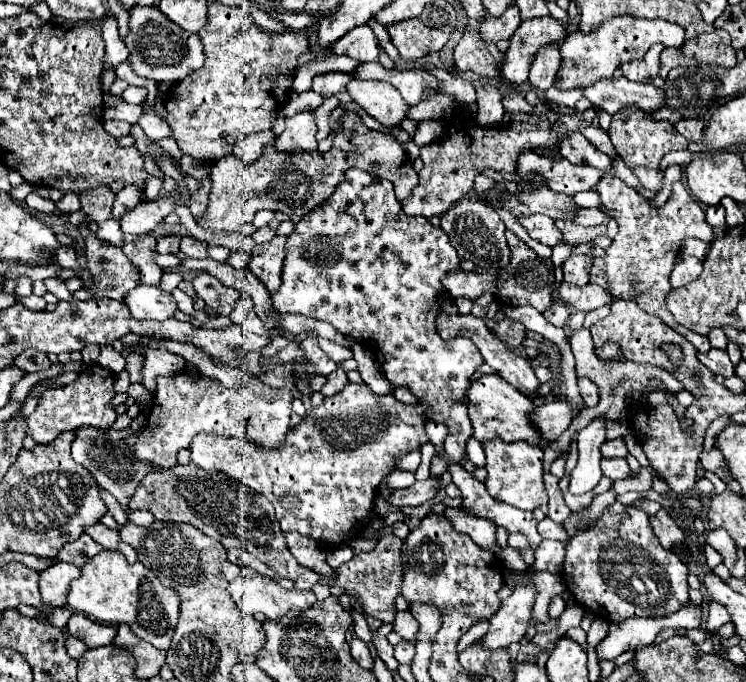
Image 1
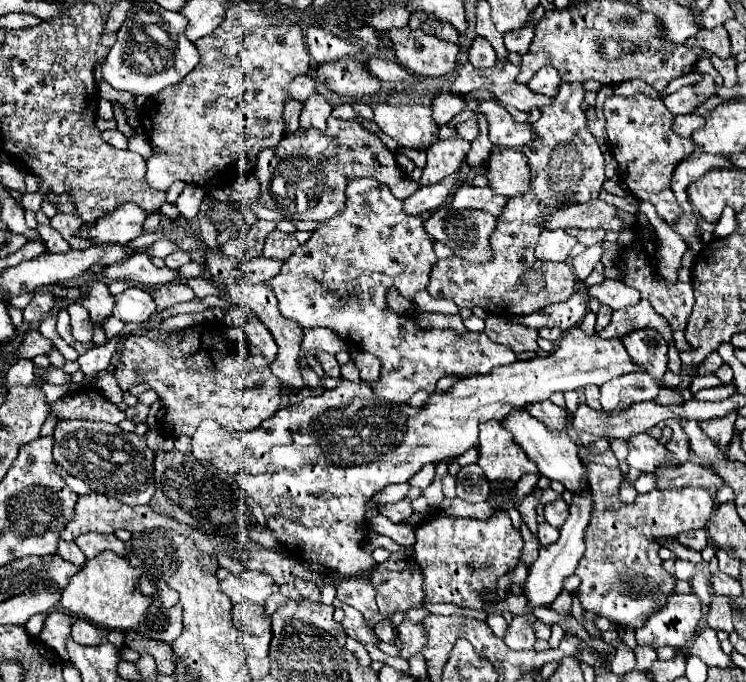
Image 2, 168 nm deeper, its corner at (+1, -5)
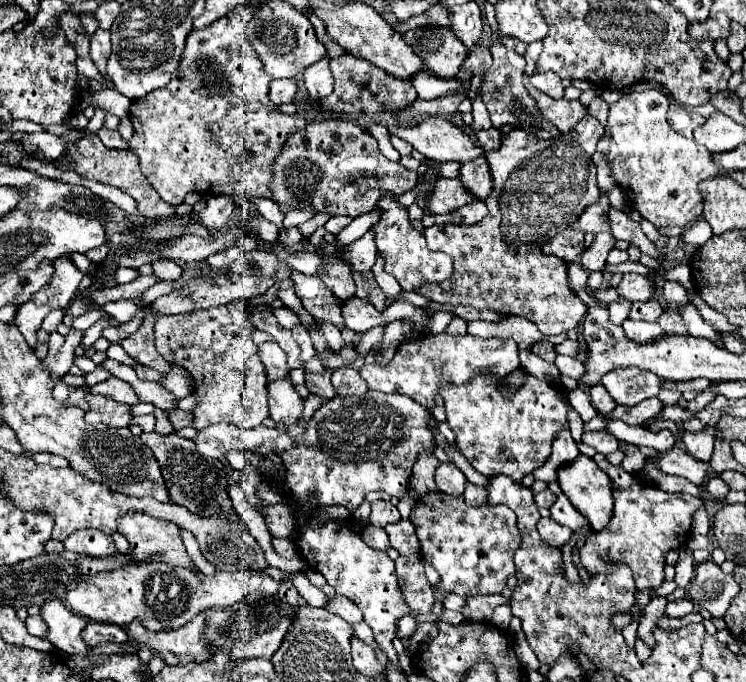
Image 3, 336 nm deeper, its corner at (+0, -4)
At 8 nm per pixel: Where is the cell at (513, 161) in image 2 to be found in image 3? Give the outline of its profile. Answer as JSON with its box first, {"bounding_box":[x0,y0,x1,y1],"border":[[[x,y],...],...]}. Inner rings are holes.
{"bounding_box":[460,158,492,200],"border":[[[476,158],[470,162],[464,162],[460,166],[460,182],[464,184],[464,188],[476,196],[478,200],[484,200],[490,190],[492,190],[492,182],[490,182],[490,168],[486,166],[486,158]]]}

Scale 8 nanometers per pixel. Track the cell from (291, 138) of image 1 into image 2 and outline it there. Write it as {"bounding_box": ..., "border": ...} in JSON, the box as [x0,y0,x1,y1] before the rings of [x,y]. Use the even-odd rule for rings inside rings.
{"bounding_box":[299,95,333,131],"border":[[[313,95],[313,99],[305,101],[305,107],[299,117],[299,129],[301,131],[307,131],[307,129],[325,131],[325,123],[327,123],[327,117],[331,115],[331,111],[333,111],[333,107],[329,105],[329,101],[323,95]]]}

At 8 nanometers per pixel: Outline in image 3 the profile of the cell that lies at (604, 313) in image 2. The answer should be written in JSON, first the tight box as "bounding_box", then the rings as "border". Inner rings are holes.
{"bounding_box":[608,298,632,324],"border":[[[618,298],[616,302],[612,302],[612,304],[608,306],[610,320],[612,320],[614,324],[622,324],[622,322],[628,318],[628,314],[630,314],[630,306],[632,306],[632,302],[626,300],[626,298]]]}

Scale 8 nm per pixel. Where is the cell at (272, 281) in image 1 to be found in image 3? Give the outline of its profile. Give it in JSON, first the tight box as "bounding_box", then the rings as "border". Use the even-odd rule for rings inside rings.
{"bounding_box":[280,226,302,250],"border":[[[296,226],[292,228],[282,228],[280,230],[280,244],[286,248],[286,250],[298,250],[298,244],[302,240],[302,234]]]}

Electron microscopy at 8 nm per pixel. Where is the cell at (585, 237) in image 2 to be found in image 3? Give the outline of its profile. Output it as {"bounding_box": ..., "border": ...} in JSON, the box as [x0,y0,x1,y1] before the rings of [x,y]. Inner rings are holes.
{"bounding_box":[573,196,610,232],"border":[[[600,196],[596,204],[588,206],[580,218],[576,220],[573,228],[584,230],[584,232],[605,232],[609,231],[608,222],[606,222],[606,214],[610,210],[610,202],[606,196]]]}

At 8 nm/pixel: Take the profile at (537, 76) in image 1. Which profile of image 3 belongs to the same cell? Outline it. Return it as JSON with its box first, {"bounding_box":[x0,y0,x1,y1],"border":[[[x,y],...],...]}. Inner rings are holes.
{"bounding_box":[530,72,564,98],"border":[[[540,72],[540,74],[532,74],[532,76],[530,76],[530,82],[532,82],[538,90],[542,90],[542,92],[550,94],[552,98],[562,98],[562,96],[564,96],[562,80],[560,80],[554,72]]]}

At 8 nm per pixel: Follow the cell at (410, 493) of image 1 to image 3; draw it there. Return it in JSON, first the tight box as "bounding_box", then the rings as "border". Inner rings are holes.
{"bounding_box":[370,502,400,528],"border":[[[374,502],[372,512],[370,512],[370,526],[384,528],[386,524],[394,524],[400,520],[400,512],[392,502]]]}

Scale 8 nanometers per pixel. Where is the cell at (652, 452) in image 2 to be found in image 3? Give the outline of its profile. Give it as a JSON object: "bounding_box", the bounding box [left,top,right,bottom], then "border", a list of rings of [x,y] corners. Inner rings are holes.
{"bounding_box":[658,446,710,486],"border":[[[674,446],[668,452],[662,452],[662,456],[658,458],[658,466],[662,472],[682,476],[696,486],[702,486],[710,476],[710,464],[708,462],[700,462],[700,460],[692,458],[690,454],[686,454],[678,446]]]}

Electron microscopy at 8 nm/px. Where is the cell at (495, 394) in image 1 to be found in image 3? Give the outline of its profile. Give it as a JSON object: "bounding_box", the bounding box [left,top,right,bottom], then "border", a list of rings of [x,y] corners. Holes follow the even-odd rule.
{"bounding_box":[558,454,614,530],"border":[[[580,454],[576,458],[576,462],[572,462],[570,466],[564,466],[562,470],[558,470],[558,484],[562,488],[562,492],[568,496],[568,500],[572,502],[572,506],[588,518],[590,526],[594,530],[602,530],[606,528],[606,524],[612,520],[612,508],[614,508],[614,496],[612,496],[612,486],[610,486],[610,478],[598,468],[598,464]]]}

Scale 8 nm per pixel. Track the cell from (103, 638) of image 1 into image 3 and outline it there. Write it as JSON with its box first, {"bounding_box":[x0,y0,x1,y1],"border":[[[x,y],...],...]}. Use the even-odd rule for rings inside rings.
{"bounding_box":[82,622,128,646],"border":[[[88,622],[88,626],[82,632],[82,638],[88,646],[98,646],[102,642],[116,642],[122,644],[128,640],[128,634],[120,626],[108,626],[102,622]]]}

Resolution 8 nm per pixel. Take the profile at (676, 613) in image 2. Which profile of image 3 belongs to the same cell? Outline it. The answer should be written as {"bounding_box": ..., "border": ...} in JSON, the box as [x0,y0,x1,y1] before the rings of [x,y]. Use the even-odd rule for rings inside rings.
{"bounding_box":[666,600,694,618],"border":[[[678,600],[678,602],[668,602],[666,606],[666,616],[670,618],[684,618],[694,610],[694,604],[690,600]]]}

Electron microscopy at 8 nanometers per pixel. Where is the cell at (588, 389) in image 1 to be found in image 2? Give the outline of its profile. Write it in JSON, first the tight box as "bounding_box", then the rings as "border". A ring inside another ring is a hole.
{"bounding_box":[583,385,601,411],"border":[[[587,385],[583,389],[583,395],[585,395],[585,403],[597,411],[601,411],[601,405],[599,405],[599,387],[593,387],[593,385]]]}

